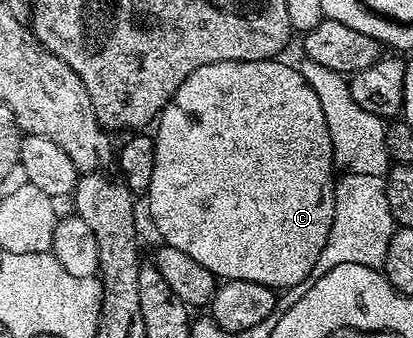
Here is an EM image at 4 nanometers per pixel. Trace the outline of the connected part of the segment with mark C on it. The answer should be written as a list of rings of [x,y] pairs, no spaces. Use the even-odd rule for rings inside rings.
[[[283,60],[214,62],[205,64],[205,68],[197,68],[197,72],[190,74],[181,84],[181,88],[177,88],[169,105],[163,109],[161,121],[158,123],[159,131],[154,131],[153,134],[155,163],[153,180],[145,195],[147,210],[163,237],[162,241],[173,248],[181,248],[181,252],[205,264],[205,268],[209,268],[209,272],[213,272],[216,279],[249,280],[265,284],[279,292],[289,286],[302,286],[311,278],[317,256],[321,256],[321,248],[325,248],[325,240],[329,240],[329,228],[333,224],[335,207],[337,167],[333,144],[329,140],[329,124],[325,124],[325,112],[321,112],[321,100],[317,100],[317,92],[313,92],[313,88],[304,78],[304,71],[286,66]]]

